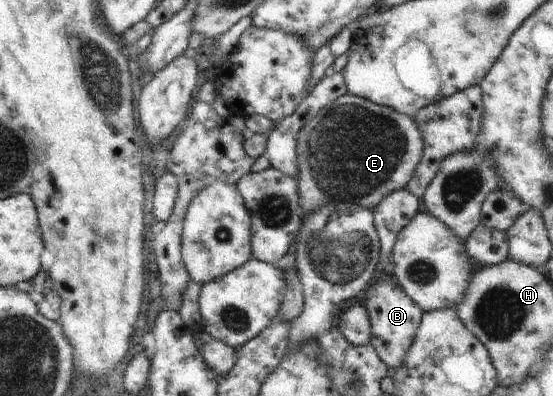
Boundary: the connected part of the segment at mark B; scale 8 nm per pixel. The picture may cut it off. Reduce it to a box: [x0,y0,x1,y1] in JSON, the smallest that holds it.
[361,272,423,369]

